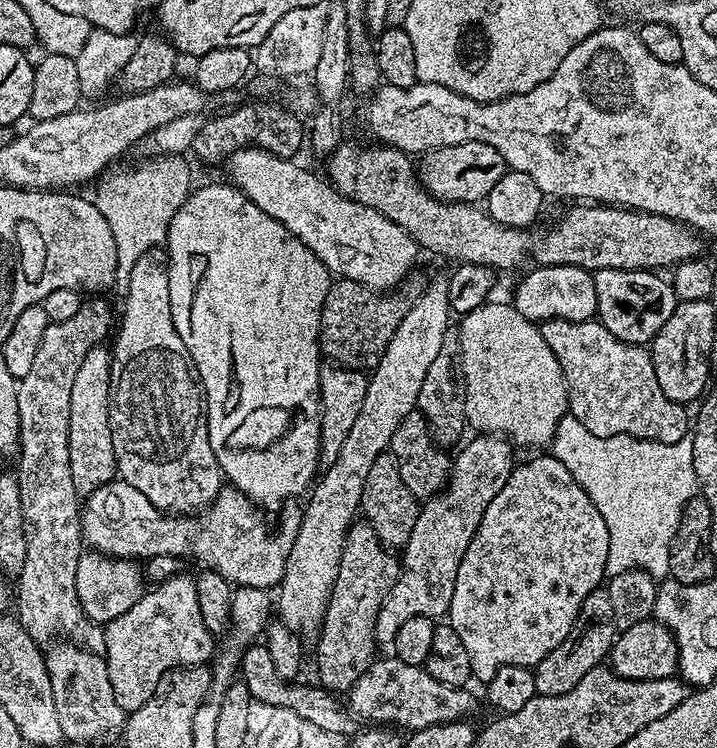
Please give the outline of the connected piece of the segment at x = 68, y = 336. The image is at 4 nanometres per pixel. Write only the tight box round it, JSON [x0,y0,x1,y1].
[14,298,114,646]

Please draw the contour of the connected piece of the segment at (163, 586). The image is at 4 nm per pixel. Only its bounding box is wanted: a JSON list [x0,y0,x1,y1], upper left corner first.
[102,574,214,713]

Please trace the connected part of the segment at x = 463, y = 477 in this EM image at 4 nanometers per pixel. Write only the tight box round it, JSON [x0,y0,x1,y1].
[377,439,514,645]

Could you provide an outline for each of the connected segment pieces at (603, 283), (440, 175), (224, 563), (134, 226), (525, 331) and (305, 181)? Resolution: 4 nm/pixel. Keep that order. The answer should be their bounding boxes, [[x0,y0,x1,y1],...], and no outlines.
[[594,270,678,346],[418,142,506,204],[204,487,301,589],[94,154,194,274],[458,303,569,445],[227,148,418,290]]

